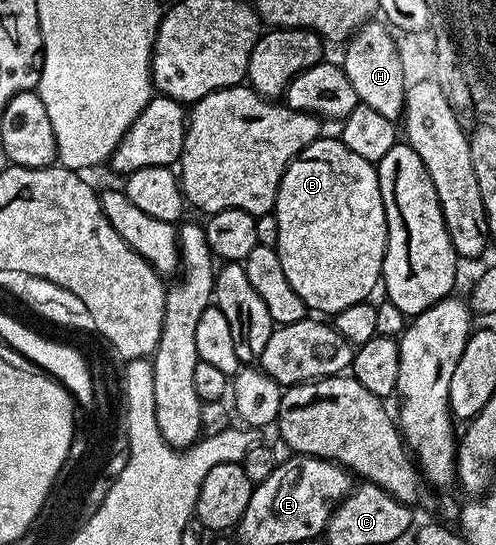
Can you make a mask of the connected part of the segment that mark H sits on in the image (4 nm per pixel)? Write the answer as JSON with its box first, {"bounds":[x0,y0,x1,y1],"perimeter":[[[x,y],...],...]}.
{"bounds":[343,21,407,121],"perimeter":[[[370,21],[357,30],[344,44],[345,60],[343,66],[347,81],[351,81],[357,94],[358,103],[375,109],[383,117],[394,121],[400,120],[405,113],[405,92],[407,82],[404,77],[402,62],[399,61],[399,49],[396,38],[384,22]]]}

